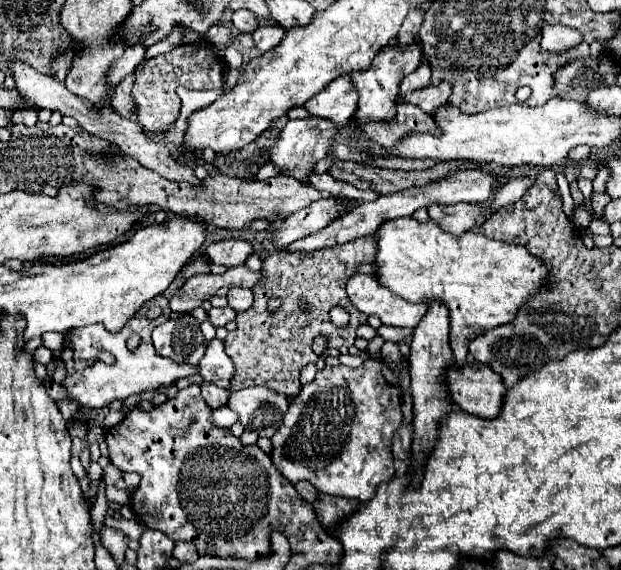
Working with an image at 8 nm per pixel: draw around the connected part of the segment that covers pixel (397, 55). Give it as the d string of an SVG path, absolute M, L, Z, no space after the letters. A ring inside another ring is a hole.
M414 40L406 46L400 46L398 42L392 42L392 44L386 44L382 46L382 50L376 54L376 58L372 60L370 68L368 70L358 70L358 74L352 74L352 82L358 90L358 110L356 110L356 118L362 120L362 124L374 120L392 120L394 114L396 114L396 98L398 98L398 86L400 86L400 80L414 72L420 64L422 64L422 46L420 46L420 40Z

